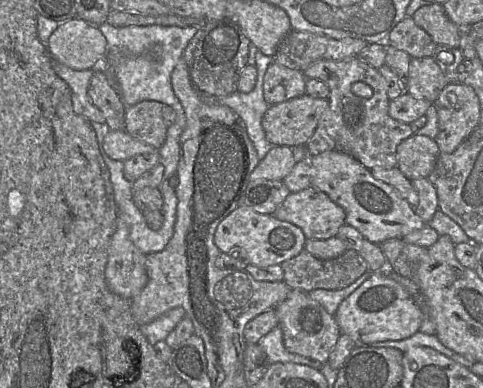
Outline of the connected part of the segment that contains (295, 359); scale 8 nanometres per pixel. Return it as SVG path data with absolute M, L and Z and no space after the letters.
M279 326L272 329L257 344L266 353L270 364L277 362L295 363L318 370L321 370L323 366L319 361L289 352L284 346L283 334Z

